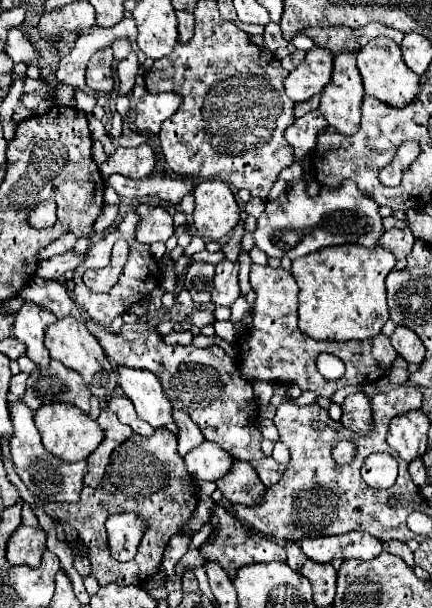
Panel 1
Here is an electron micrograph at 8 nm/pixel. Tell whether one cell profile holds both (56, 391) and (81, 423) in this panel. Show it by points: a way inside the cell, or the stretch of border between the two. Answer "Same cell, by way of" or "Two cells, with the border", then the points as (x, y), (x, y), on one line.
Two cells, with the border (35, 414), (42, 405), (61, 402), (74, 404), (84, 413), (89, 413)

